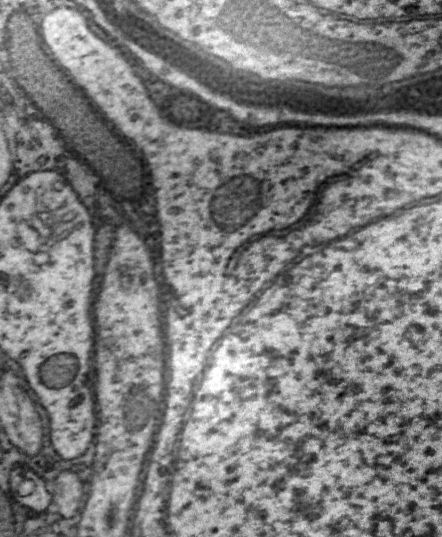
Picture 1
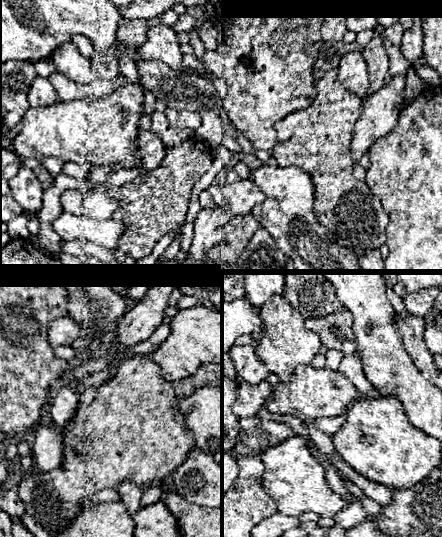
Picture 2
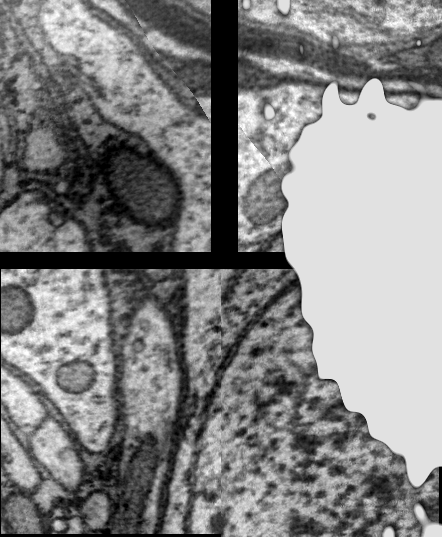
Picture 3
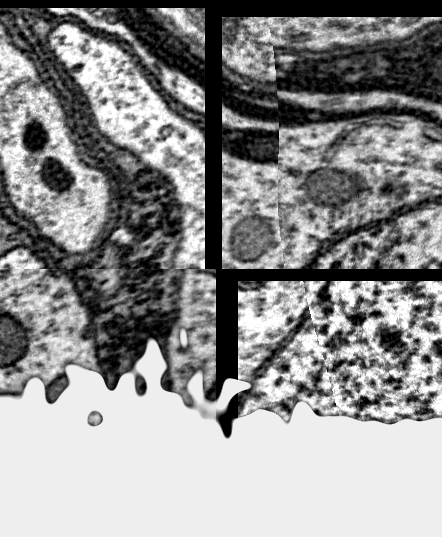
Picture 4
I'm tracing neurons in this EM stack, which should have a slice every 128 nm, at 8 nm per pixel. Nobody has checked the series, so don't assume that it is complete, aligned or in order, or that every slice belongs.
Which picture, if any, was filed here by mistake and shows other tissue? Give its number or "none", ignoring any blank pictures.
2

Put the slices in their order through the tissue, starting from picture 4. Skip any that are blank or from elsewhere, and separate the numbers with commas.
4, 3, 1

